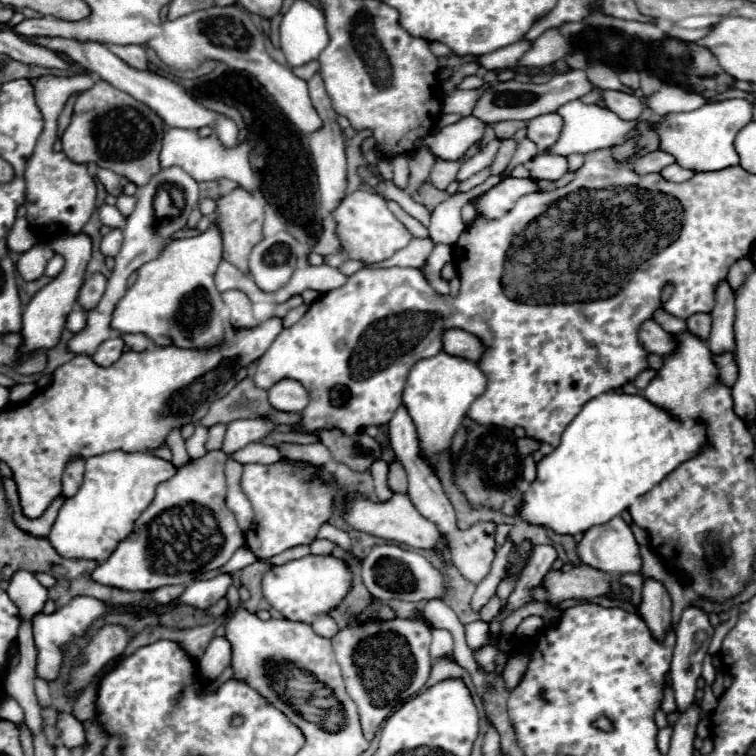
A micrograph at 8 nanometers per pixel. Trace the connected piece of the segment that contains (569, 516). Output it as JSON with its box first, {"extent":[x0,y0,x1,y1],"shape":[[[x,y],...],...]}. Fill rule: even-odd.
{"extent":[518,393,706,535],"shape":[[[604,393],[604,395],[598,395],[594,399],[590,399],[582,411],[576,415],[576,419],[566,427],[566,431],[562,433],[562,439],[560,439],[560,445],[550,453],[550,455],[544,455],[538,463],[536,463],[536,479],[528,485],[526,491],[520,491],[520,503],[518,503],[518,515],[530,523],[530,525],[538,525],[538,527],[546,527],[546,529],[552,529],[554,533],[560,533],[560,535],[578,535],[578,533],[584,533],[588,531],[590,527],[594,525],[600,525],[600,523],[606,523],[608,519],[620,515],[622,511],[626,511],[638,497],[642,497],[644,493],[648,493],[656,483],[660,483],[670,471],[674,471],[680,463],[684,463],[686,459],[694,457],[706,443],[706,427],[702,423],[692,423],[692,425],[684,425],[680,423],[678,419],[674,419],[672,415],[668,415],[668,411],[648,403],[642,395],[626,395],[626,393]]]}

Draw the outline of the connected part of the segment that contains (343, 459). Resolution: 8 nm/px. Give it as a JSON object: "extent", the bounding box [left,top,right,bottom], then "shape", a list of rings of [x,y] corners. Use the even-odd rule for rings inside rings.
{"extent":[318,431,380,471],"shape":[[[318,431],[320,441],[330,449],[332,457],[354,471],[364,471],[380,457],[380,445],[364,431],[356,435],[340,435],[340,431]]]}

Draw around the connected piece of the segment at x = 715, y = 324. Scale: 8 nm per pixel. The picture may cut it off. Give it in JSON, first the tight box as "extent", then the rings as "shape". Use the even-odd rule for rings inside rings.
{"extent":[708,283,734,355],"shape":[[[728,283],[720,285],[720,291],[716,291],[716,307],[712,309],[712,333],[708,337],[708,349],[712,355],[724,355],[734,353],[734,293],[728,287]]]}

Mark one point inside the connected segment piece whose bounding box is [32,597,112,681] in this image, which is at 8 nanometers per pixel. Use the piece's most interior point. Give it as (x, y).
(51, 632)

